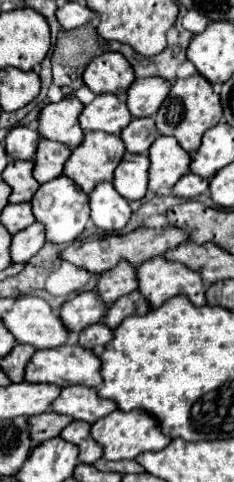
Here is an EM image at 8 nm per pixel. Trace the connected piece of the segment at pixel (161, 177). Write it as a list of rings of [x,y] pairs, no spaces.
[[[159,136],[149,148],[149,188],[157,196],[171,194],[175,182],[189,172],[189,152],[173,136]]]

